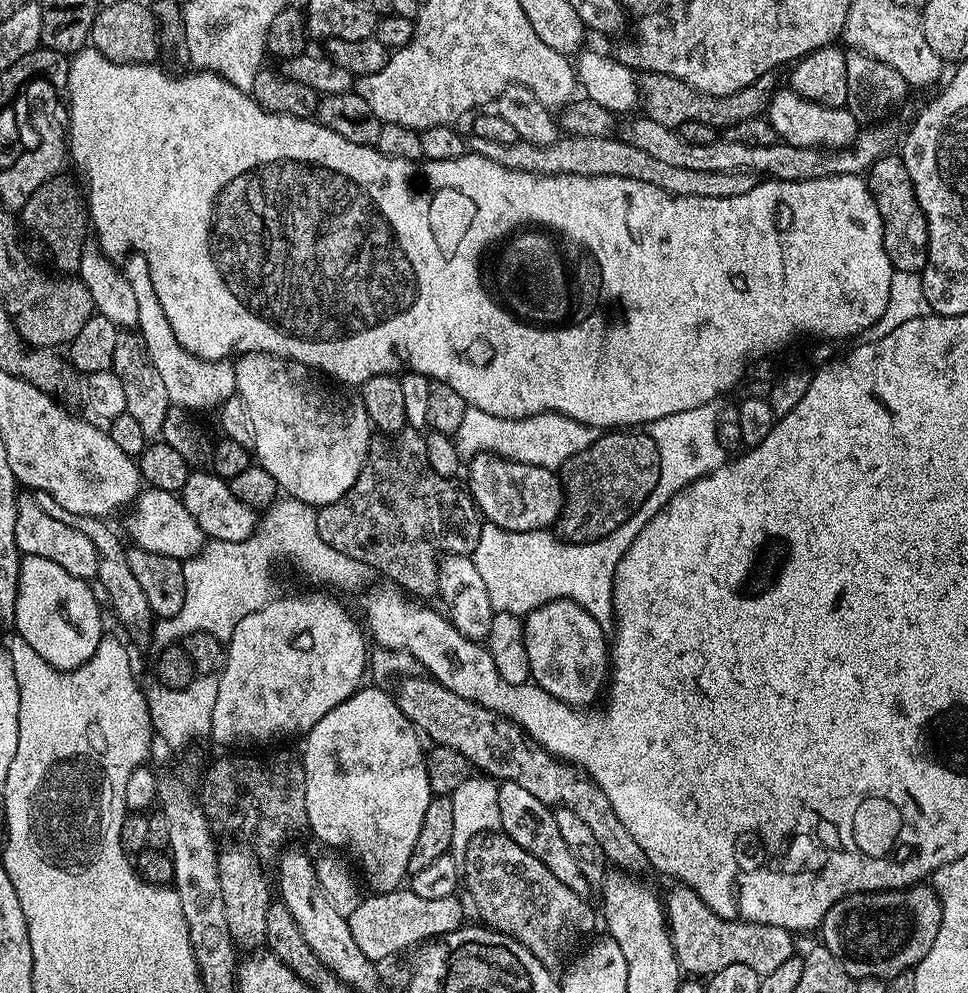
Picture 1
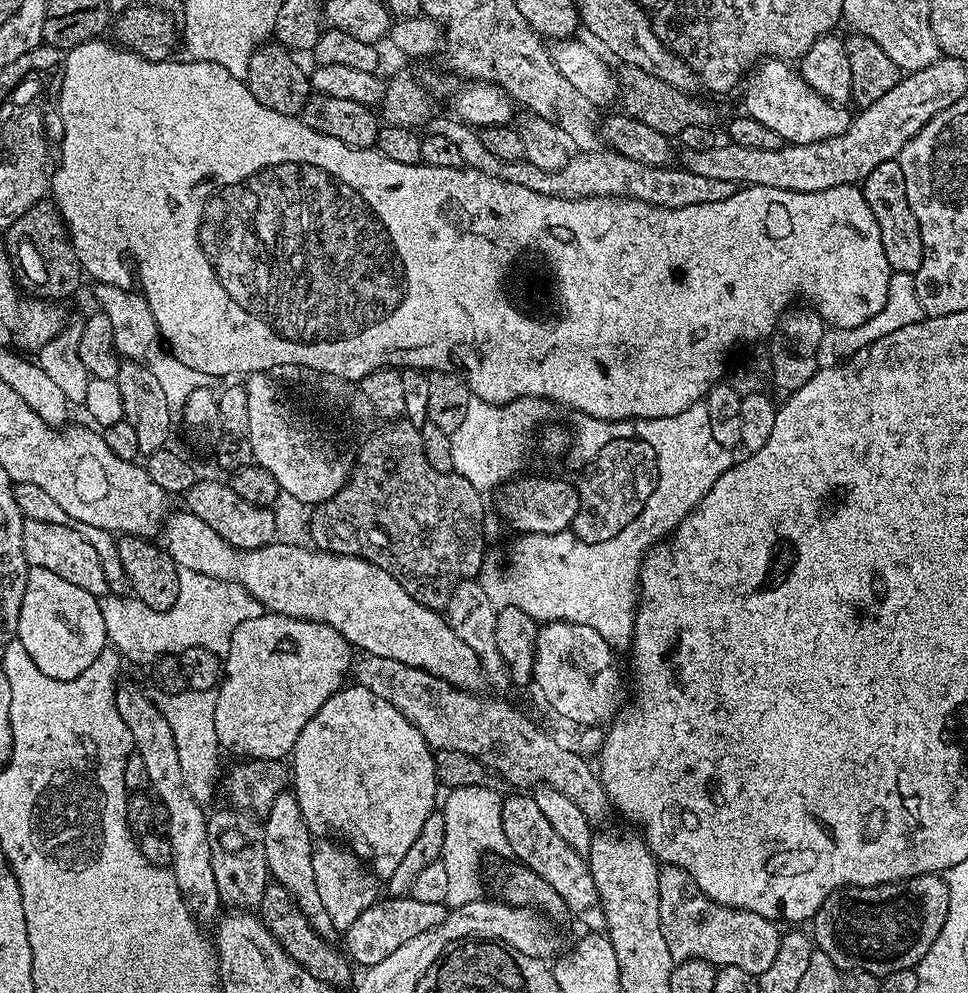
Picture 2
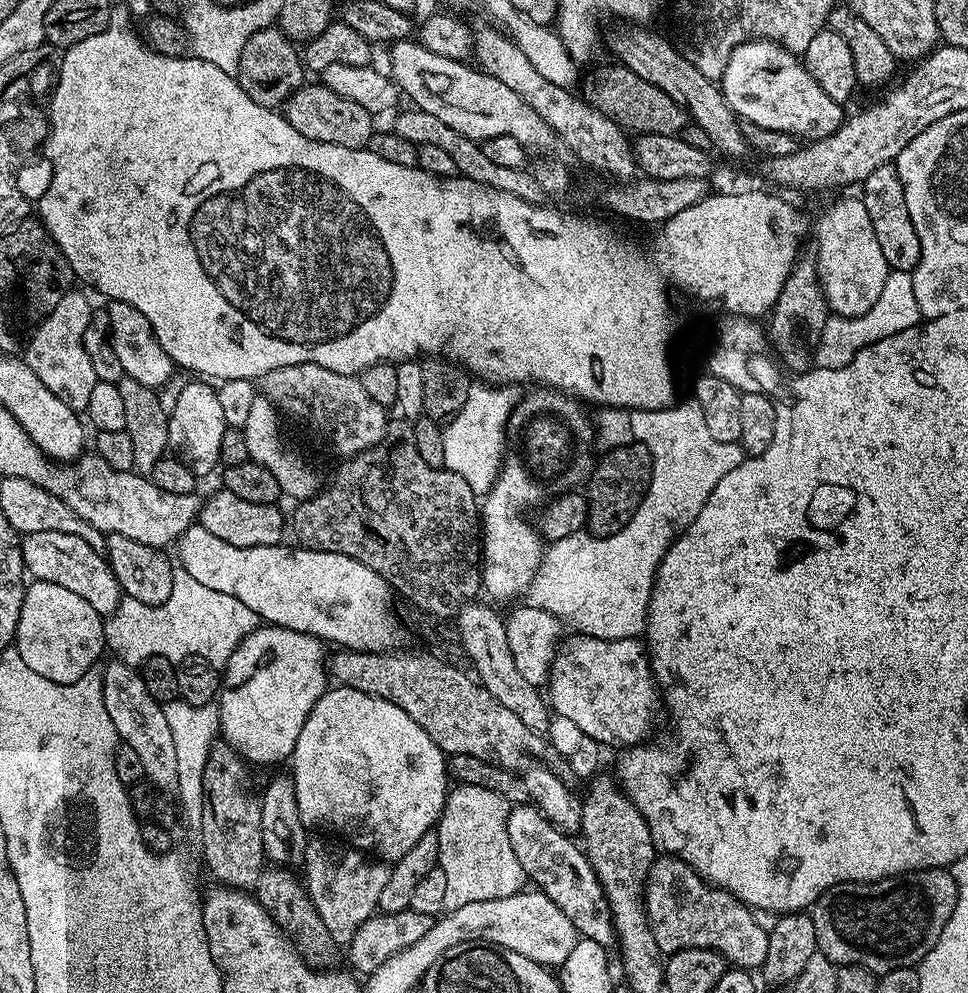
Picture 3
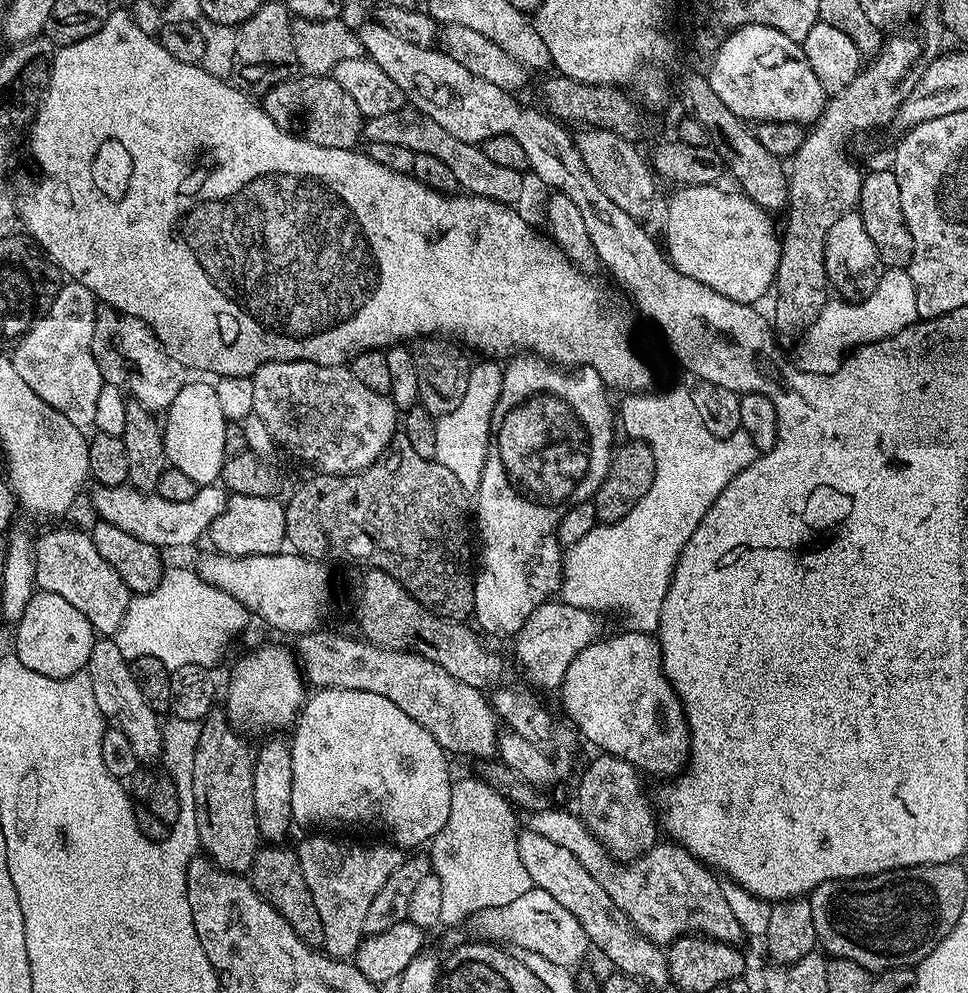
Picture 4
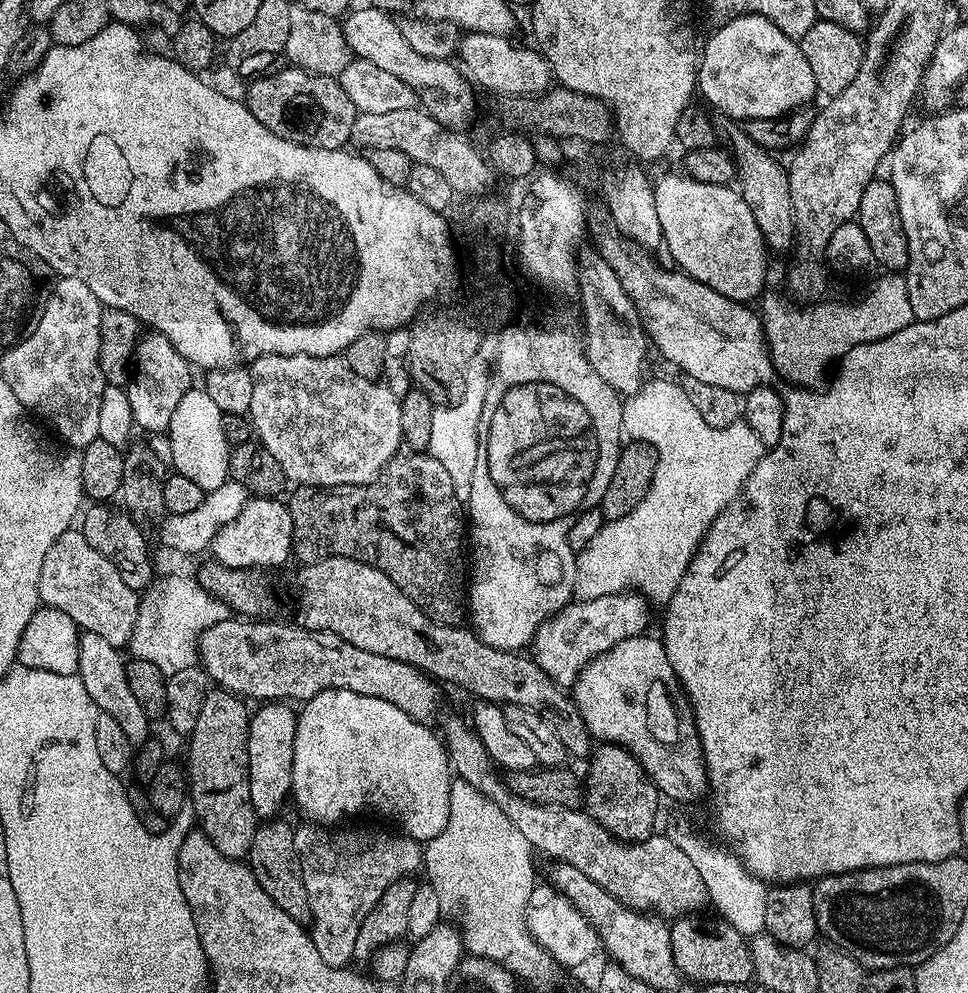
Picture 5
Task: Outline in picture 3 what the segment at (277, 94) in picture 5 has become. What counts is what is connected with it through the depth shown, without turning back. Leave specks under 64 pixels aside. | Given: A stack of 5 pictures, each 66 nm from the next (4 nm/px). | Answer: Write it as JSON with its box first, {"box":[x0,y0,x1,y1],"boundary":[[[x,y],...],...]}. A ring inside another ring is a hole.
{"box":[282,82,374,148],"boundary":[[[323,82],[305,83],[283,105],[282,115],[290,122],[290,126],[294,126],[294,130],[298,130],[298,134],[334,146],[367,148],[374,131],[373,113],[362,110],[362,106],[358,106],[358,102],[350,102],[350,98],[342,98],[342,94],[334,94],[334,90],[327,88]]]}

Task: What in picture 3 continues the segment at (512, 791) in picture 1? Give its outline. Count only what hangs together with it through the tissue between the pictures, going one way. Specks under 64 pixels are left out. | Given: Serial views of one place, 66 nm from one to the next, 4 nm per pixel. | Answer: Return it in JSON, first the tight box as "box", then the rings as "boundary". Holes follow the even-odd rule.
{"box":[506,804,616,948],"boundary":[[[517,804],[509,807],[506,834],[510,834],[510,850],[522,866],[525,877],[544,892],[577,930],[583,939],[598,942],[608,948],[616,944],[616,931],[612,925],[612,911],[606,894],[590,866],[584,849],[571,835],[561,832],[543,816],[535,804]]]}

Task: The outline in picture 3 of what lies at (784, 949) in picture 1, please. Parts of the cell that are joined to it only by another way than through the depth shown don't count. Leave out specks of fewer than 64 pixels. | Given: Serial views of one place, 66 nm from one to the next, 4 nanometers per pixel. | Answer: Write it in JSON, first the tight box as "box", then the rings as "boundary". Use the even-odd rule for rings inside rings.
{"box":[644,855,768,970],"boundary":[[[661,855],[653,862],[648,879],[644,882],[644,909],[650,922],[650,930],[654,934],[654,942],[658,942],[661,954],[671,954],[683,948],[701,948],[722,954],[722,958],[728,961],[729,965],[738,968],[760,970],[764,967],[768,930],[758,926],[753,911],[747,905],[734,899],[724,889],[708,883],[677,856]]]}

